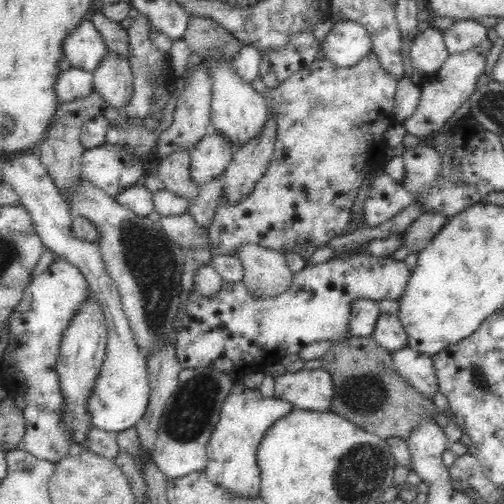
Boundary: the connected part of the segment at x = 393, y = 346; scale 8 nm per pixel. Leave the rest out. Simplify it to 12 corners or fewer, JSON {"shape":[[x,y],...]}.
{"shape":[[380,310],[372,337],[390,352],[407,344],[397,313]]}

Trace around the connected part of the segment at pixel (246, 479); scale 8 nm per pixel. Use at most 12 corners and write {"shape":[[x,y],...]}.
{"shape":[[234,382],[208,443],[208,479],[259,495],[256,447],[294,407]]}

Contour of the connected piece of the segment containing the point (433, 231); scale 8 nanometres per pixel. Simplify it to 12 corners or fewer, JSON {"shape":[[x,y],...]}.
{"shape":[[424,211],[402,232],[401,246],[417,253],[449,218]]}

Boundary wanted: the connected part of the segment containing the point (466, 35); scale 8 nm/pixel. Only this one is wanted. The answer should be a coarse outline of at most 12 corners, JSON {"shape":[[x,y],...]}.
{"shape":[[457,20],[442,31],[449,55],[487,41],[476,20]]}

